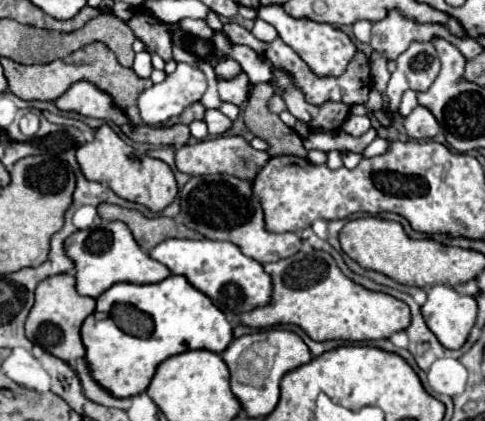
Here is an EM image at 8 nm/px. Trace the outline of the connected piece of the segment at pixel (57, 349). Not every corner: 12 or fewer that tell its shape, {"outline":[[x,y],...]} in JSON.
{"outline":[[73,274],[39,284],[27,338],[69,362],[85,356],[81,324],[95,298]]}

